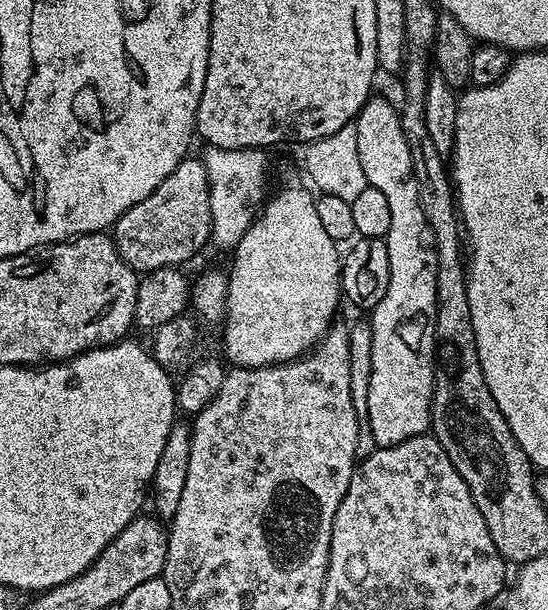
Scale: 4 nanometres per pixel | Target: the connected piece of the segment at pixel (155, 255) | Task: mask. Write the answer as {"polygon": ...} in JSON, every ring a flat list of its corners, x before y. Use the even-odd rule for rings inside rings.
{"polygon":[[192,159,178,162,174,174,169,174,150,198,142,198,138,206,130,206,114,225,118,254,138,274,184,266,204,243,209,243,212,219,206,166,203,159]]}

